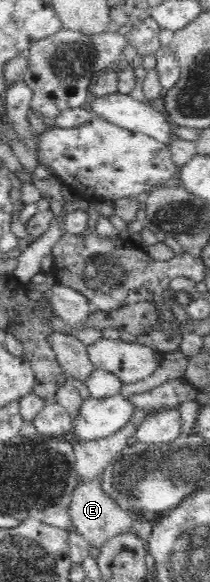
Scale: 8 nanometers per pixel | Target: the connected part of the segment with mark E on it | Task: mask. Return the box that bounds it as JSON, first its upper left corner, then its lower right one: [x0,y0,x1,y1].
[69,476,136,548]

